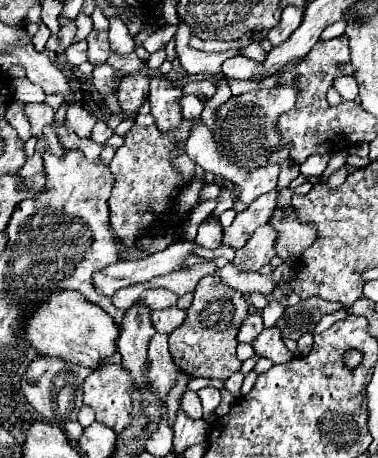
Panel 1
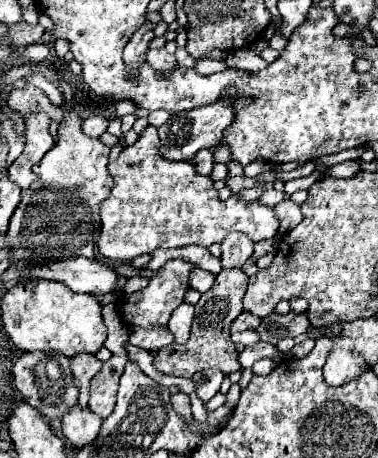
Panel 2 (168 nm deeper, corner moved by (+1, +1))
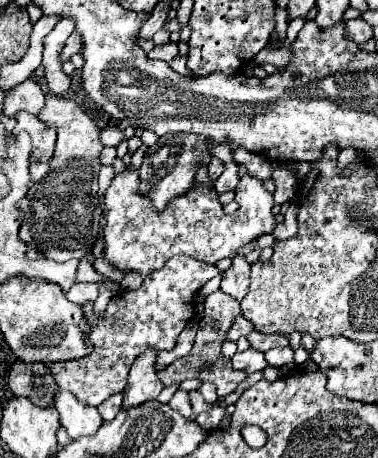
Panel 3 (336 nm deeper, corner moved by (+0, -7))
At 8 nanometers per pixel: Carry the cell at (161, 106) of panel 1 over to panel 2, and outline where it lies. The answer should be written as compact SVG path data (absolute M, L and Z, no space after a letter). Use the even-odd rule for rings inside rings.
M164 48L162 50L148 50L148 64L152 68L156 68L158 74L166 76L166 74L172 74L172 70L176 68L176 58L174 58L174 54L168 54Z

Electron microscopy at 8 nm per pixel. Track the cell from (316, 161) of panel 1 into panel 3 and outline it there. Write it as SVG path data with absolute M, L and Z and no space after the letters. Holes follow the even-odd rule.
M127 166L123 174L113 178L105 192L105 204L109 208L103 230L105 260L113 262L123 272L135 270L147 276L149 272L159 270L173 254L185 254L215 264L221 258L233 258L237 248L259 238L261 234L271 234L277 224L271 214L273 196L263 188L263 180L257 180L251 174L245 174L237 186L235 200L239 210L231 216L223 214L221 204L217 202L217 192L207 186L191 188L187 196L171 200L163 212L151 212L151 208L147 208L147 200L137 194L137 184L137 170Z

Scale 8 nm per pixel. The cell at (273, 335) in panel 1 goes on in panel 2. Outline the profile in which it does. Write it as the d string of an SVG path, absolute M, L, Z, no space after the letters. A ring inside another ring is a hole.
M258 342L258 344L252 344L252 346L244 348L244 352L240 354L240 364L242 364L242 368L252 368L252 364L256 360L262 360L262 358L270 358L270 360L274 360L278 364L278 362L284 360L284 356L286 354L280 352L280 350L276 350L274 344L270 344L270 342Z

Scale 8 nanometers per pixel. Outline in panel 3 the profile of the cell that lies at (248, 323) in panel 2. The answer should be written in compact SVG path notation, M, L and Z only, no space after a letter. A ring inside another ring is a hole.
M235 316L229 332L227 332L227 340L237 342L241 336L249 336L253 332L251 324L247 324L247 320L243 320L243 316Z

